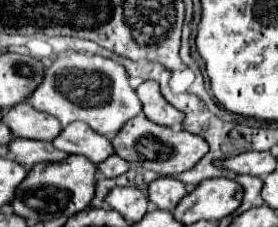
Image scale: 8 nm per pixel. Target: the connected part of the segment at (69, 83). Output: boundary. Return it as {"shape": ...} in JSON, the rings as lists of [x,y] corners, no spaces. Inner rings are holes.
{"shape":[[[80,52],[58,56],[48,64],[44,82],[28,96],[28,104],[58,118],[64,126],[80,120],[104,136],[116,136],[130,118],[142,114],[142,102],[128,82],[126,68],[110,58]]]}

